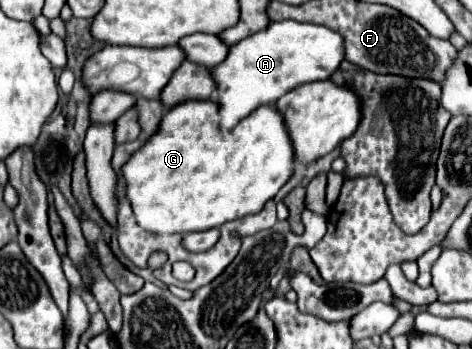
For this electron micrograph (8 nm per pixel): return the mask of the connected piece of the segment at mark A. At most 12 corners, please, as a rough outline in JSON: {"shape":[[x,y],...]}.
{"shape":[[270,22],[210,70],[218,128],[342,62],[338,32]]}

